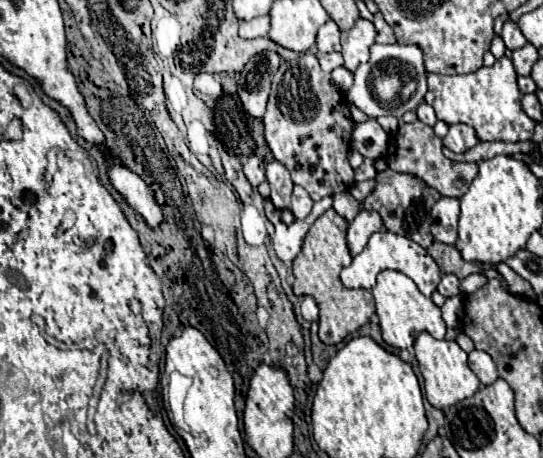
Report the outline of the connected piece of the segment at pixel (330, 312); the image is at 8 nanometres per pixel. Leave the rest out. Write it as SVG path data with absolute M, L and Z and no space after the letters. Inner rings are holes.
M330 208L324 212L308 230L302 250L292 262L294 272L294 294L296 296L312 296L320 308L320 340L324 344L340 344L346 336L356 332L360 326L370 322L370 316L375 313L374 298L370 290L350 290L340 282L340 270L352 262L346 244L346 230L348 222Z

